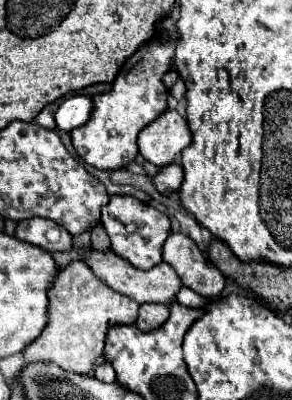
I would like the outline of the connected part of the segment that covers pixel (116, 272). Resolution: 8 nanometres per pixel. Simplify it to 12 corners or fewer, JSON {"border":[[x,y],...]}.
{"border":[[83,249],[111,289],[137,303],[171,303],[181,289],[169,263],[143,271],[117,253]]}

